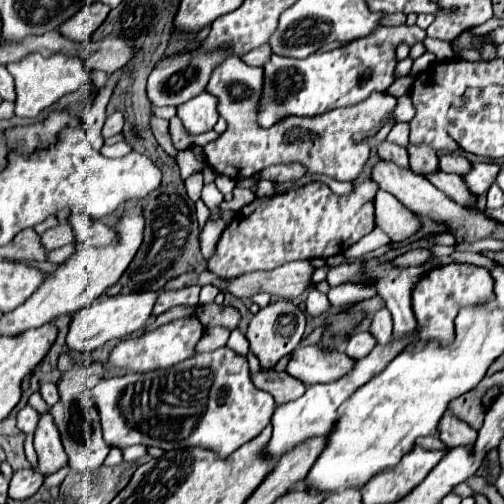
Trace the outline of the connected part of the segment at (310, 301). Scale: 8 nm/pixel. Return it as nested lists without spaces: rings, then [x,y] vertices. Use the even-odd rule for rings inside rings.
[[[309,289],[305,305],[307,305],[309,315],[321,315],[321,313],[327,313],[331,309],[331,303],[329,303],[327,295],[317,291],[317,289]]]

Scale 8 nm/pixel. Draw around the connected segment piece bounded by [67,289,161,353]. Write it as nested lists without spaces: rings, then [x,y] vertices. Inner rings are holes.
[[[131,291],[131,293],[121,293],[115,297],[109,297],[105,301],[97,301],[73,315],[69,333],[67,333],[67,345],[73,351],[79,353],[89,353],[101,345],[105,345],[111,339],[121,339],[133,331],[139,331],[147,325],[147,321],[153,317],[153,307],[159,299],[161,291]]]

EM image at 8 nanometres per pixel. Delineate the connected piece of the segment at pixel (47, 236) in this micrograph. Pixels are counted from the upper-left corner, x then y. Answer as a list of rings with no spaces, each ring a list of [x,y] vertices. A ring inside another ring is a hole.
[[[59,223],[57,227],[45,231],[41,239],[43,239],[45,247],[47,247],[49,251],[53,251],[53,249],[59,249],[59,247],[63,247],[63,245],[73,243],[73,241],[75,241],[75,235],[73,235],[73,229],[69,227],[69,223]]]

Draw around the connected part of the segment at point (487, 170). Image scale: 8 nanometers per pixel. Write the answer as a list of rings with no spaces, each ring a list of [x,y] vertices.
[[[473,163],[473,171],[465,175],[465,183],[473,193],[483,195],[491,187],[491,183],[497,179],[499,171],[501,167],[497,163]]]

